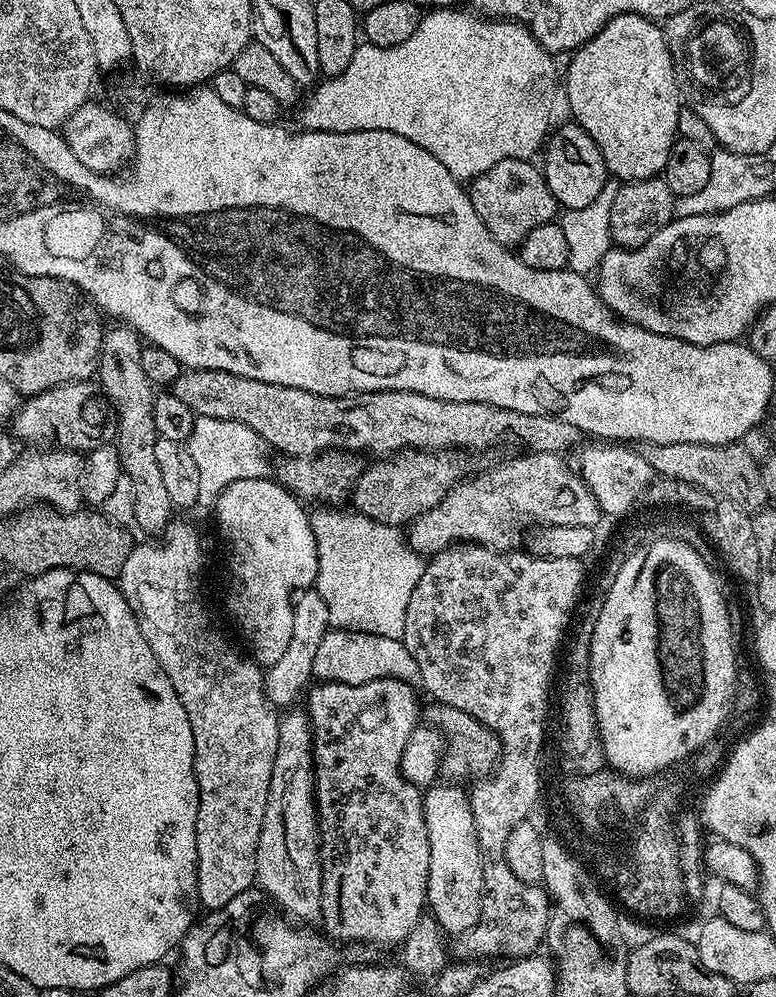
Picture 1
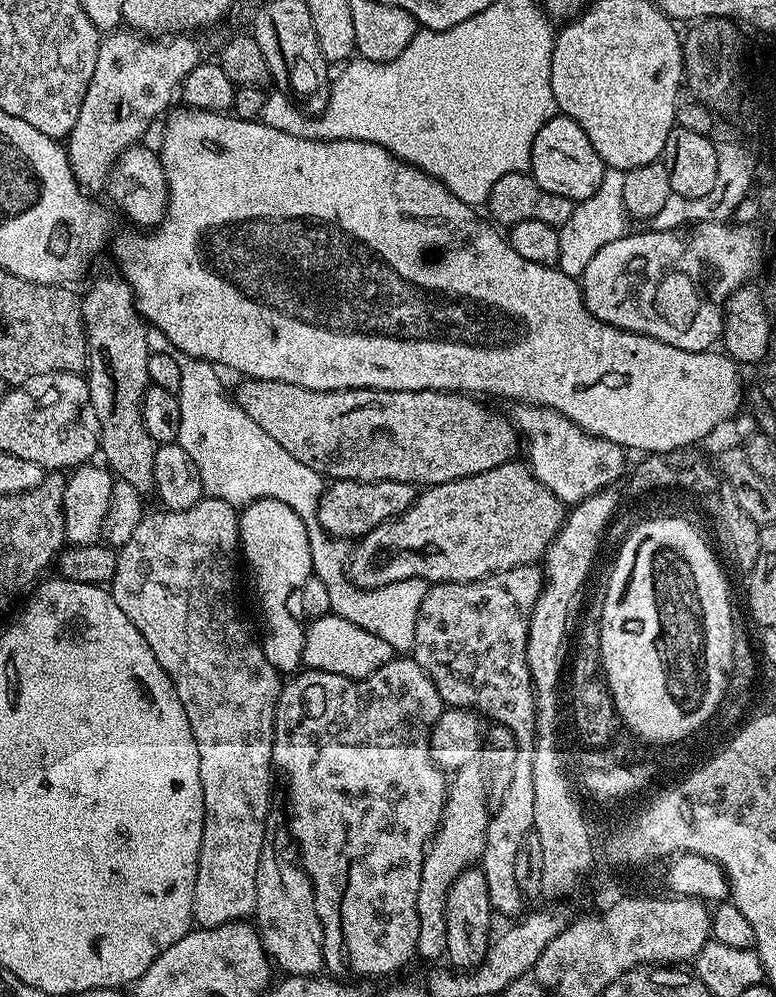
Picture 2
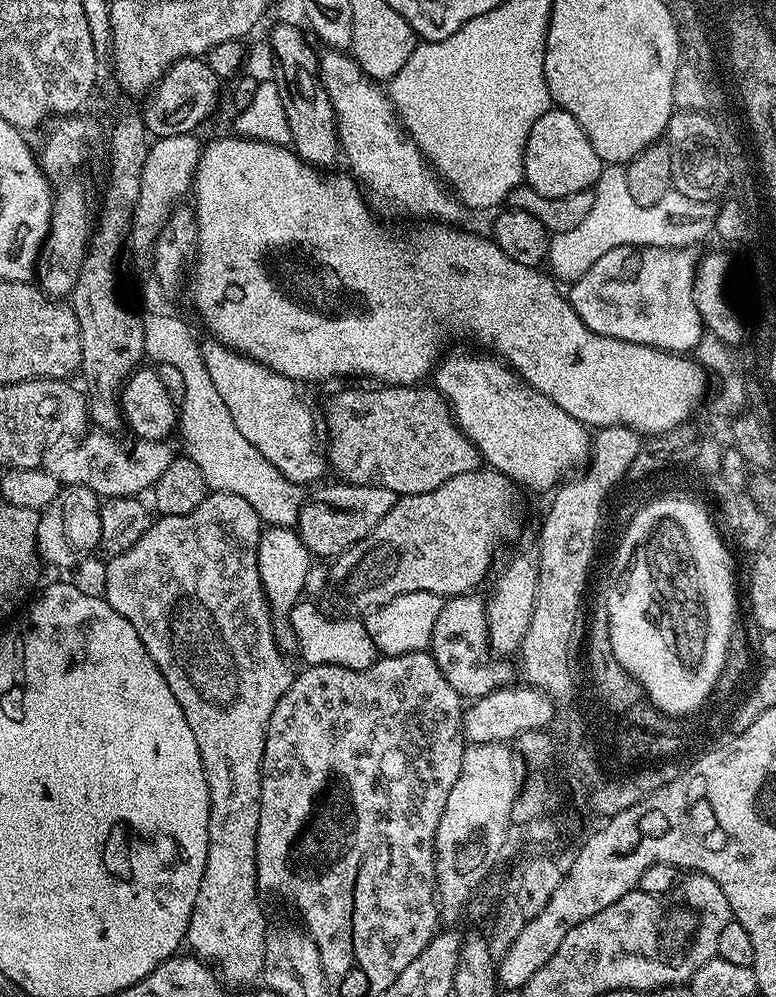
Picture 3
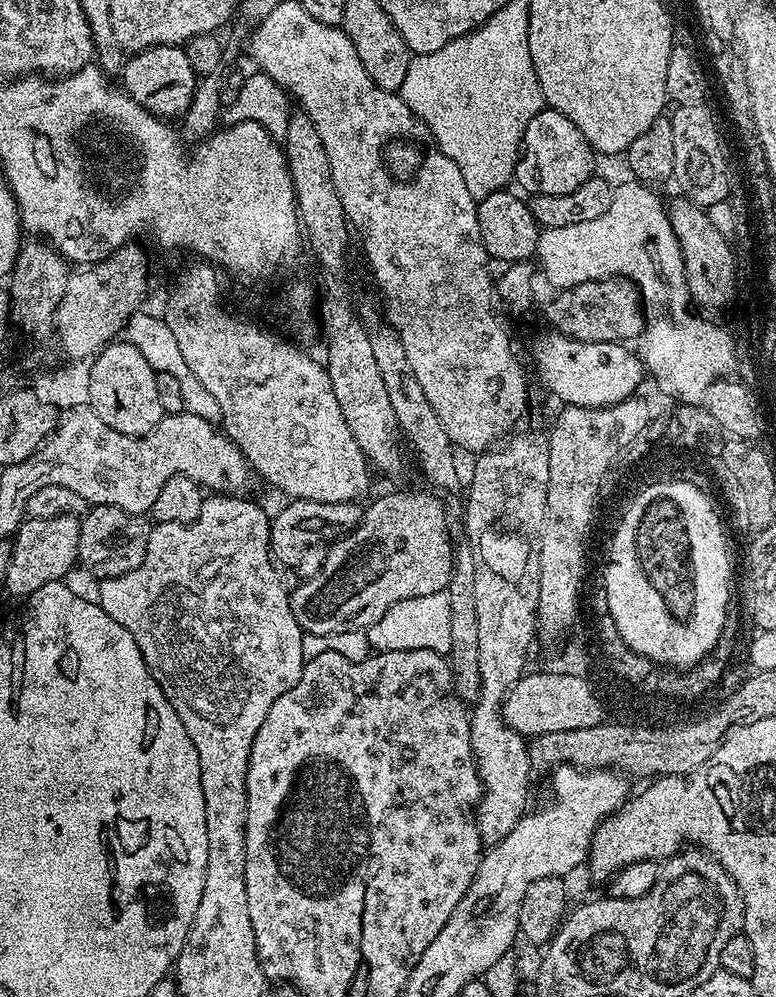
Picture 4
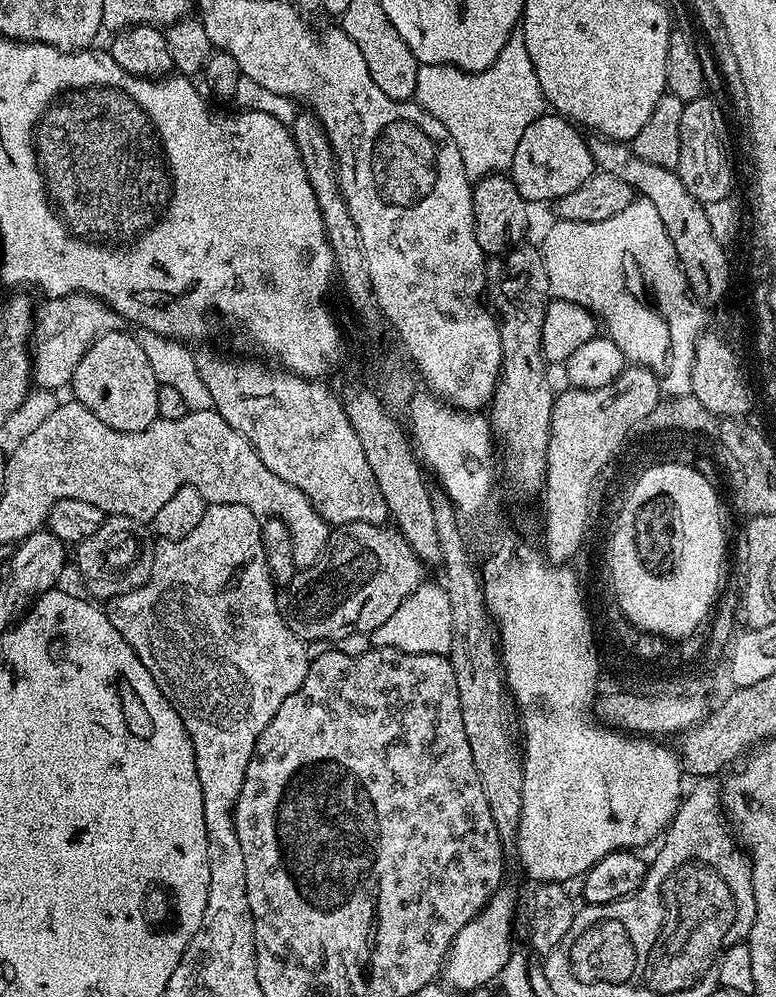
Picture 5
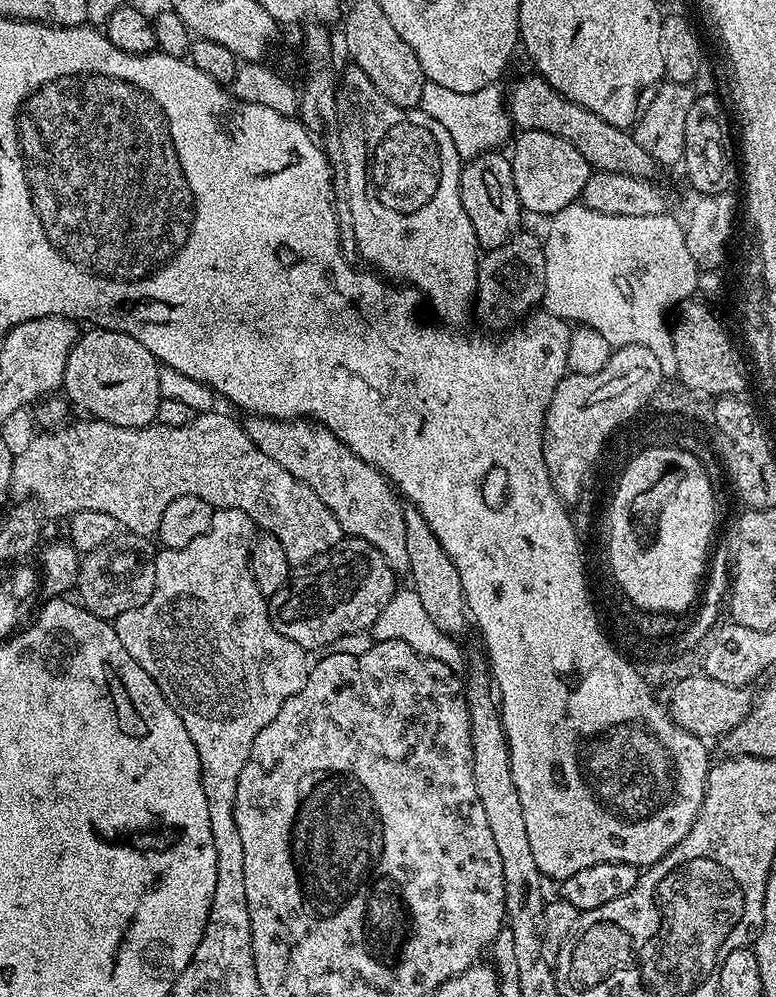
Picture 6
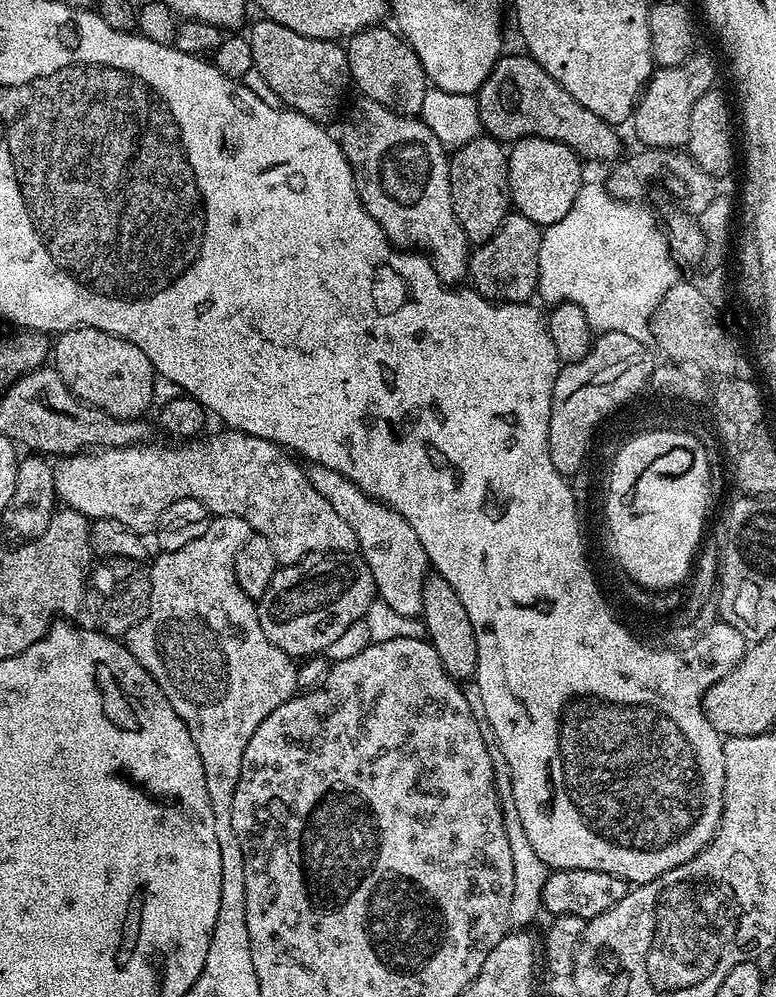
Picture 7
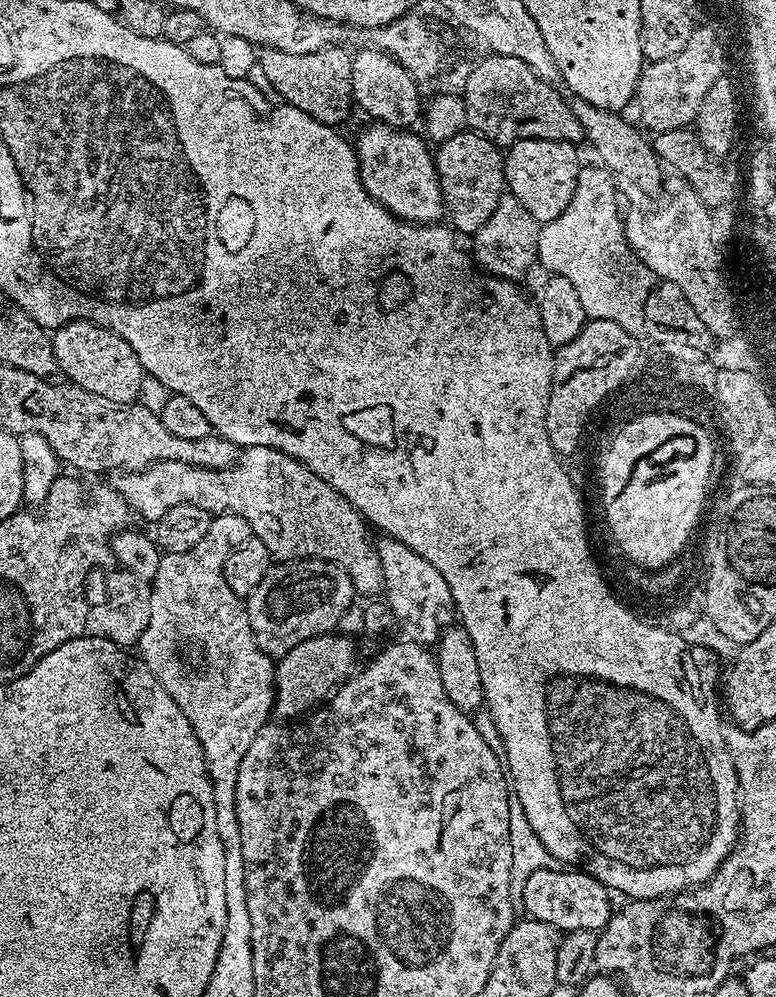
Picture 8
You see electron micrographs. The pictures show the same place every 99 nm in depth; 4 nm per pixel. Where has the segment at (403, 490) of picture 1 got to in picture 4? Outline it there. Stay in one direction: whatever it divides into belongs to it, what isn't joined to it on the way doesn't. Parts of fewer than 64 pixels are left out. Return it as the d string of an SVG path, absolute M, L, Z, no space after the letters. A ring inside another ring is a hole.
M288 500L285 508L270 520L269 549L277 565L285 564L288 570L295 569L300 555L315 544L327 545L341 536L353 532L360 519L364 517L364 508L357 501L350 502L310 502L309 500Z

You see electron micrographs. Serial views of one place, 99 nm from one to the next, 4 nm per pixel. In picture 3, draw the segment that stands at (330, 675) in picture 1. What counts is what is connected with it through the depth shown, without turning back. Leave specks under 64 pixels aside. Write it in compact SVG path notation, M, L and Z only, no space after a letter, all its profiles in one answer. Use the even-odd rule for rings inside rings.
M297 602L288 617L296 635L296 652L305 665L329 664L346 670L366 670L377 660L374 638L370 638L363 619L319 612L314 605L304 603Z

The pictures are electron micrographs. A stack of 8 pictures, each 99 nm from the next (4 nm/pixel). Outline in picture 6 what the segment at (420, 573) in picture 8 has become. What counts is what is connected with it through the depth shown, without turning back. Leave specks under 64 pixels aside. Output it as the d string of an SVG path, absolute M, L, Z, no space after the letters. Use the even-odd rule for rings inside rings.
M249 415L243 421L243 426L262 454L274 458L282 470L290 470L298 482L306 482L306 486L310 486L310 490L314 490L314 494L326 502L330 514L338 518L338 526L345 537L357 536L370 542L370 546L374 546L374 550L386 558L393 572L407 573L410 558L406 555L404 508L393 485L377 468L362 462L354 450L345 446L327 428L304 418L269 420Z

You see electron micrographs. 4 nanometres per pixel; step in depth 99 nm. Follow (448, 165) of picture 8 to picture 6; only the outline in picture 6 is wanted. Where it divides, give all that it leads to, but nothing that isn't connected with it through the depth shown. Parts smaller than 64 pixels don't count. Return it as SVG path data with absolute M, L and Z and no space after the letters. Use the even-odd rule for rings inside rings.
M500 150L484 152L467 161L460 170L462 206L466 210L466 218L470 218L470 226L474 226L476 243L484 250L502 246L521 227L522 209L518 190L514 190L512 161L502 153Z

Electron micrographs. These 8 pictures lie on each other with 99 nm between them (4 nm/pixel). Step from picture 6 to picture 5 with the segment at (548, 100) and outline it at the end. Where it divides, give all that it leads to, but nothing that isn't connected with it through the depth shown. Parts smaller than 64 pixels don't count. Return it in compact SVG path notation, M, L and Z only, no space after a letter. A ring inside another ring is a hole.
M596 134L588 140L588 149L593 165L599 171L614 174L614 178L622 178L622 182L631 186L633 193L649 200L654 210L658 210L658 218L662 218L662 226L666 226L668 243L674 246L693 300L704 306L716 300L724 286L725 271L729 268L728 254L710 228L705 205L696 200L686 186L682 186L682 178L678 173L666 166L654 166L654 162L638 158L631 143L622 140L609 140Z

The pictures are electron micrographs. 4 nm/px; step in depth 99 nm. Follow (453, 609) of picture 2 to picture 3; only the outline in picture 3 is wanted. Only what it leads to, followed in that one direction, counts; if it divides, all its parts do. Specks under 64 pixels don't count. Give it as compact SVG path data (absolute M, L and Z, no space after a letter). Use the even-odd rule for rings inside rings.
M480 594L450 596L445 599L438 614L438 622L434 622L434 634L430 645L434 662L438 662L438 670L446 674L446 682L454 686L454 690L461 698L485 696L513 683L512 676L504 665L507 663L497 662L488 647L486 600L483 595L481 597L476 595Z

